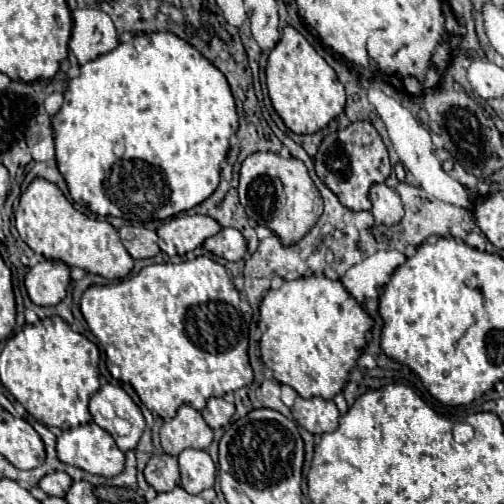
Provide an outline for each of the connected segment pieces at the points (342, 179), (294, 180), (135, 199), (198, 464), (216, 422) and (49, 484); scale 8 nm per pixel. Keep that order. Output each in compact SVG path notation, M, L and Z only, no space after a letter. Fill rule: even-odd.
M354 122L346 130L338 130L326 136L318 154L314 156L314 164L320 180L336 194L340 204L348 210L370 210L370 186L376 182L384 182L392 172L388 150L370 122Z
M274 152L250 154L240 168L238 192L240 204L246 208L252 224L268 226L286 246L308 234L318 220L314 214L314 202L322 202L322 198L308 174L308 168L298 158L282 158Z
M154 32L134 36L130 42L120 42L112 52L84 64L80 76L74 78L64 92L64 106L52 118L52 128L56 162L72 200L100 216L128 218L132 214L136 220L146 222L186 212L216 190L220 164L226 158L230 138L238 130L238 114L228 82L212 62L176 34ZM120 159L136 162L138 166L132 188L114 188L116 182L106 184Z
M184 450L178 454L180 462L180 486L190 494L200 494L206 488L214 486L216 466L208 452L204 450Z
M210 398L206 408L202 408L202 416L208 422L210 428L222 428L224 424L230 422L232 414L234 414L234 404L226 402L224 398Z
M52 472L40 480L40 488L48 496L66 496L70 484L72 484L72 478L66 472Z

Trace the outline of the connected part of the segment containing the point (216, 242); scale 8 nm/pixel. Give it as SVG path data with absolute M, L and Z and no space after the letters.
M222 228L204 242L204 248L224 260L242 260L246 254L246 240L236 228Z

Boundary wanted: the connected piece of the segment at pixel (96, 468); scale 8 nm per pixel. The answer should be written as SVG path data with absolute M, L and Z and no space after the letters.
M94 422L62 432L56 440L58 458L98 476L118 476L124 470L126 456L114 438Z

